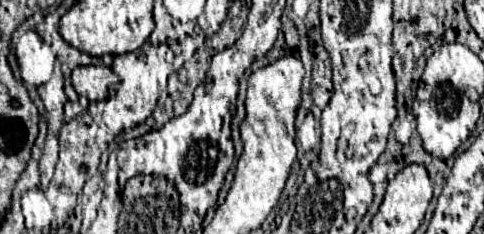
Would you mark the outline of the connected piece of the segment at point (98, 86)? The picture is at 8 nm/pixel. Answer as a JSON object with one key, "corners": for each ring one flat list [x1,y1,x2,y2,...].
{"corners":[[78,66,72,70,72,86,90,102,112,98,120,86,118,76,106,66]]}

